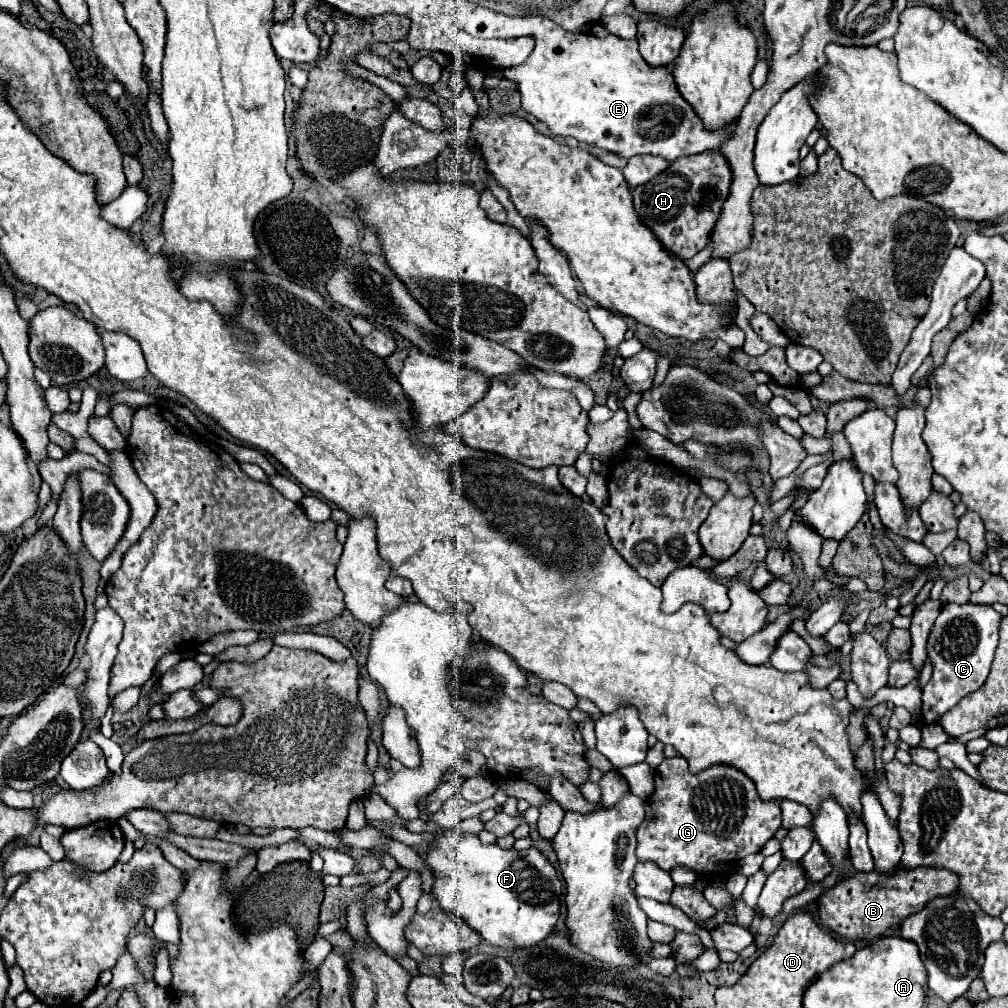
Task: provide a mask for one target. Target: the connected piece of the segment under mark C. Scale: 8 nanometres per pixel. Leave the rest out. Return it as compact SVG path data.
M944 604L936 624L928 636L928 660L932 662L932 678L922 694L922 724L936 724L962 696L976 692L990 674L990 664L998 648L1000 614L988 604Z

